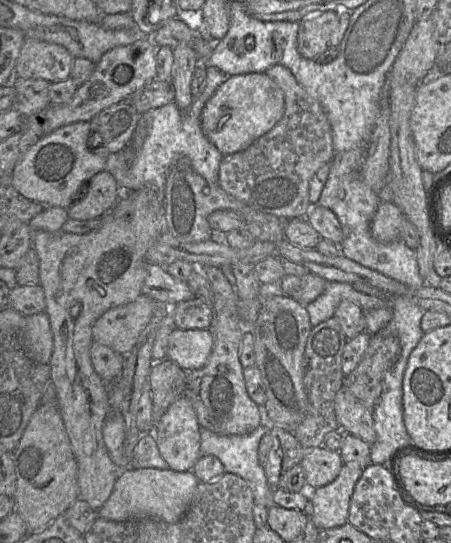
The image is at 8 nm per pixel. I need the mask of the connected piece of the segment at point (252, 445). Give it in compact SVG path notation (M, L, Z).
M259 426L246 435L220 435L208 429L201 428L200 453L202 456L212 455L219 459L228 473L240 476L250 486L255 505L269 508L272 503L273 489L269 486L264 467L259 463L258 448L261 438L268 432L268 428Z

